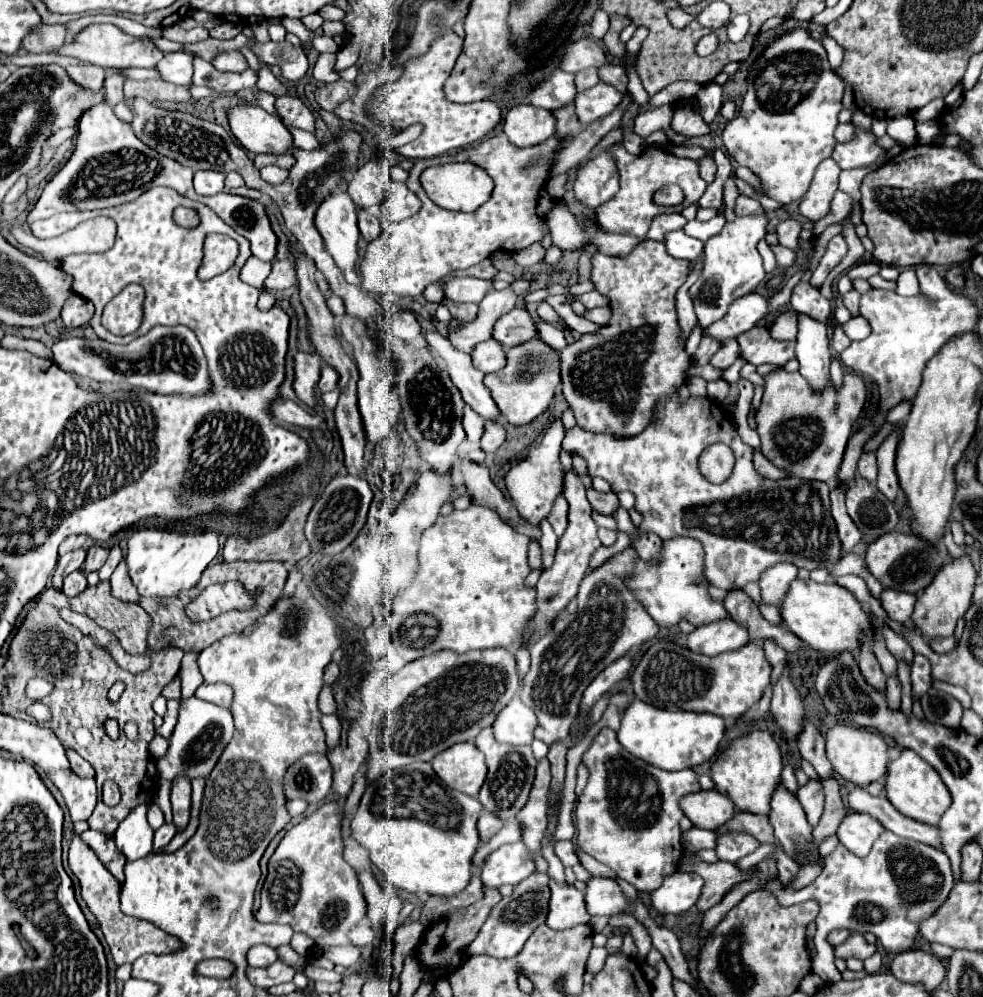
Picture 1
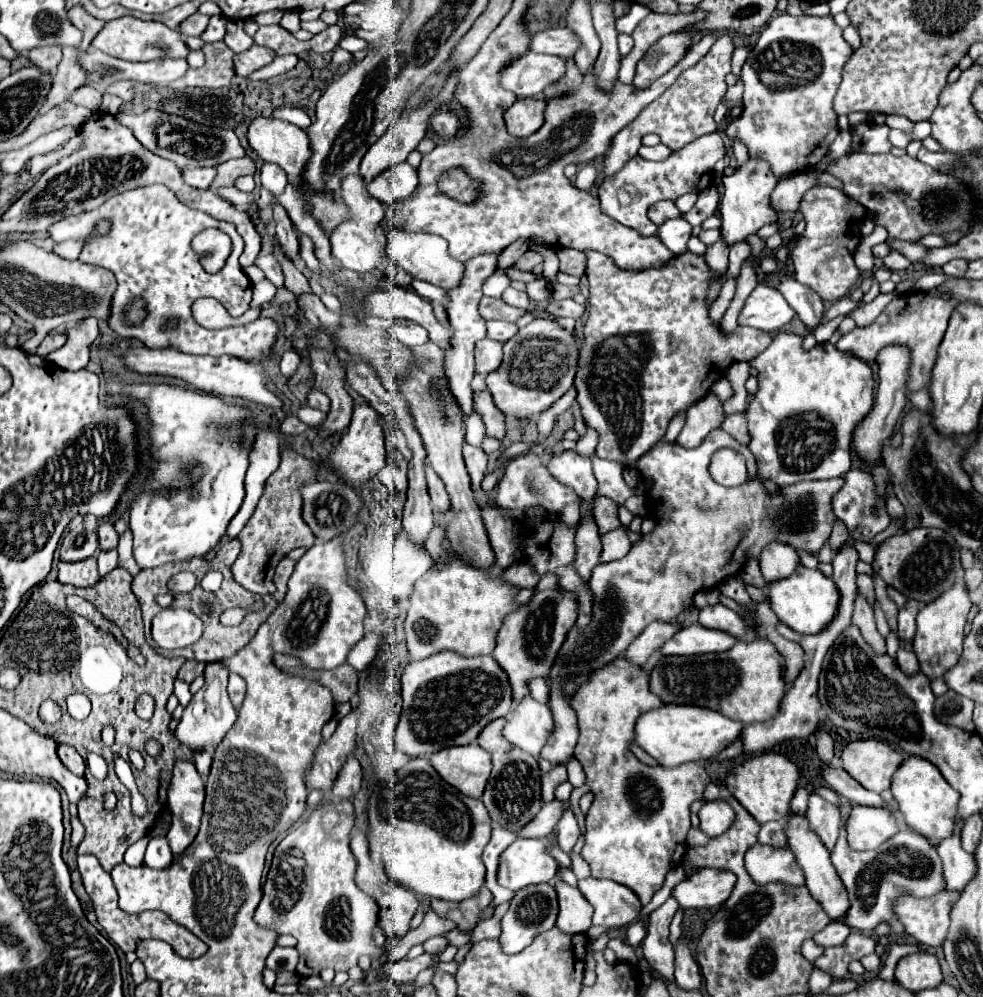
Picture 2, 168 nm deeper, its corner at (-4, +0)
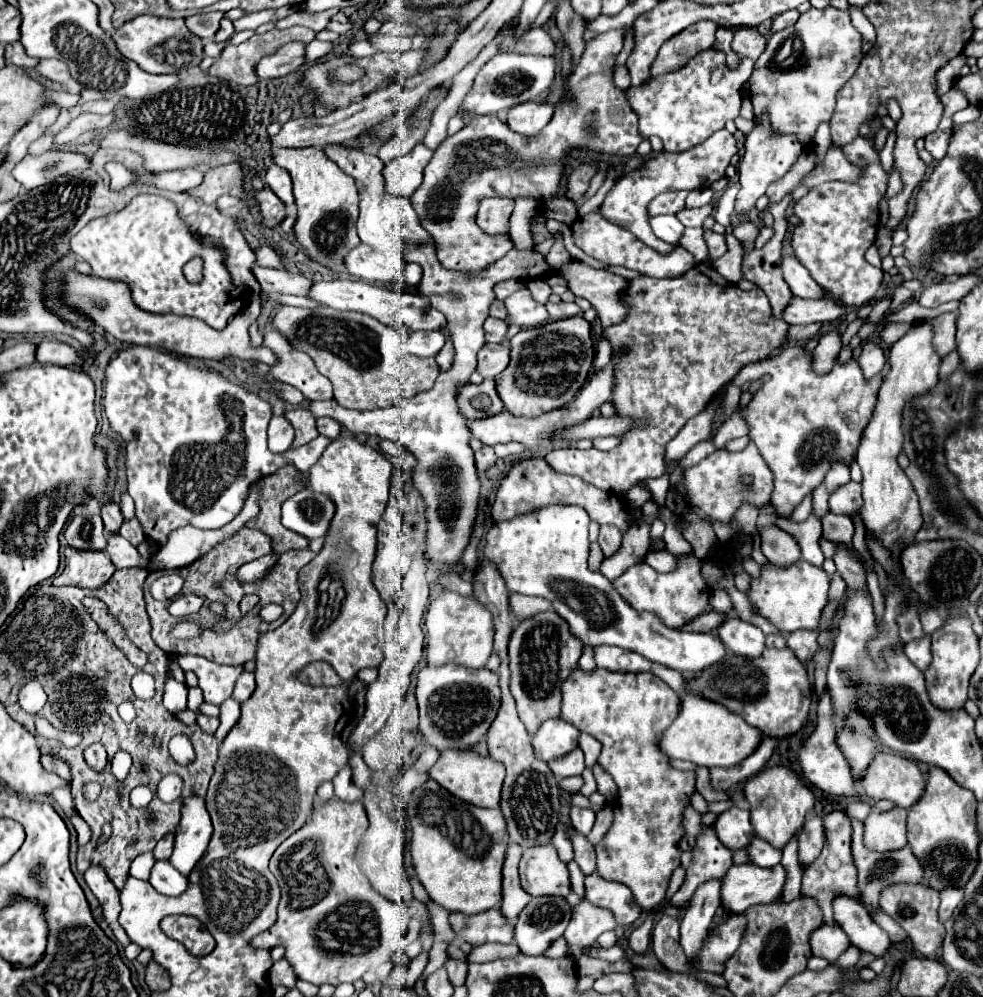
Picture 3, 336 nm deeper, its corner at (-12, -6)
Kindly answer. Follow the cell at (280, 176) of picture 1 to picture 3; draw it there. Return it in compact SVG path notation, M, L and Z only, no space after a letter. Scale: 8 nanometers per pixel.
M271 164L265 176L265 182L269 188L285 202L285 206L293 206L293 192L291 192L291 176L285 168Z

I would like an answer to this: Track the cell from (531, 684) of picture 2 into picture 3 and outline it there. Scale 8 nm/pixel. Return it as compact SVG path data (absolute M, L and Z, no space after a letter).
M581 734L581 736L579 736L579 748L581 748L583 754L585 754L585 764L587 764L587 766L593 766L593 764L597 762L597 758L599 758L601 744L599 744L595 738L591 738L589 734Z

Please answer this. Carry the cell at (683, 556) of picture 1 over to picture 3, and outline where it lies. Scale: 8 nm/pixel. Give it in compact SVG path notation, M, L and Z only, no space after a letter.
M731 616L727 618L719 628L719 638L723 640L725 648L737 656L745 658L757 658L765 650L765 634L761 628Z

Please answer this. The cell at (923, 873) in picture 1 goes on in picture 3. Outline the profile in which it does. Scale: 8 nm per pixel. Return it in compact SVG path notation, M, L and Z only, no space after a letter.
M851 818L851 824L853 824L853 860L859 870L859 888L861 888L861 894L867 904L879 908L879 890L891 882L915 882L915 884L921 882L923 872L921 872L919 860L911 854L909 846L905 846L897 852L883 852L883 854L871 852L863 844L863 822Z

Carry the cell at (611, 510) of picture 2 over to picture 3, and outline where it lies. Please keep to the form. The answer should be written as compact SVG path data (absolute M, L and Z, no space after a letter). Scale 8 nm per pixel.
M601 526L599 546L601 546L605 558L613 556L613 554L621 548L621 538L623 538L623 536L619 534L619 530L615 530L615 526Z

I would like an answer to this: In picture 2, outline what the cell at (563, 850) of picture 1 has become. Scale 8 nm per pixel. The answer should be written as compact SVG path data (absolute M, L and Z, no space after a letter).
M565 810L559 824L557 824L557 840L559 840L559 848L567 854L571 854L577 838L579 838L579 826L577 826L577 820L573 816L571 810Z

